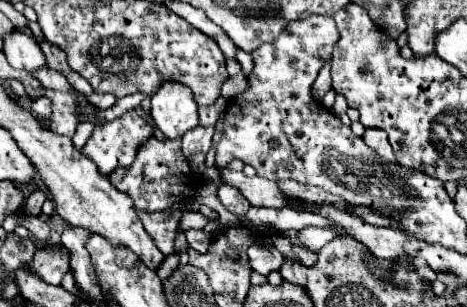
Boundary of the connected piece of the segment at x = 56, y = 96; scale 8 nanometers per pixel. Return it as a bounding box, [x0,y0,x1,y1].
[42,91,78,137]

